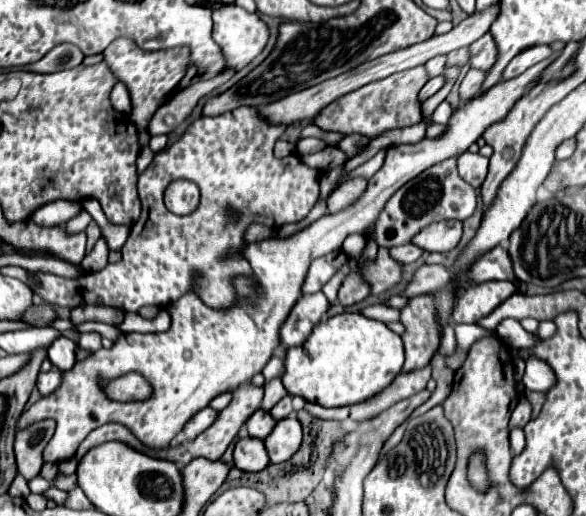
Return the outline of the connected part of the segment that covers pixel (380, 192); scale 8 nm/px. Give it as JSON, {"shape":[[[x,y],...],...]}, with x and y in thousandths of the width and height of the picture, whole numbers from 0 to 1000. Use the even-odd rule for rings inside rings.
{"shape":[[[951,103],[933,110],[927,122],[903,130],[886,149],[852,157],[800,200],[780,207],[756,262],[742,269],[722,266],[715,277],[664,285],[654,324],[630,347],[619,378],[585,409],[572,417],[551,417],[497,459],[459,459],[439,471],[422,471],[415,479],[415,498],[432,517],[445,556],[432,564],[432,552],[422,541],[404,541],[411,591],[401,591],[391,603],[367,603],[343,587],[336,572],[312,572],[288,591],[292,632],[285,645],[206,645],[189,676],[169,676],[159,692],[131,700],[118,719],[108,723],[108,738],[97,758],[70,769],[32,808],[29,831],[73,812],[97,816],[97,835],[73,878],[73,890],[84,897],[101,897],[128,882],[135,859],[159,831],[179,820],[210,820],[254,866],[288,866],[326,804],[353,789],[357,777],[374,762],[398,758],[398,750],[408,742],[428,738],[428,731],[452,711],[466,680],[476,672],[476,638],[514,572],[514,552],[531,506],[578,483],[596,452],[619,455],[619,448],[626,448],[626,440],[643,424],[664,382],[688,355],[708,347],[715,335],[753,316],[756,308],[794,297],[828,258],[831,246],[865,227],[875,203],[920,161],[923,141],[947,114]],[[220,719],[244,723],[247,734],[265,750],[265,766],[251,773],[251,781],[196,781],[183,773],[176,758],[169,758],[169,731],[196,734]]]}

